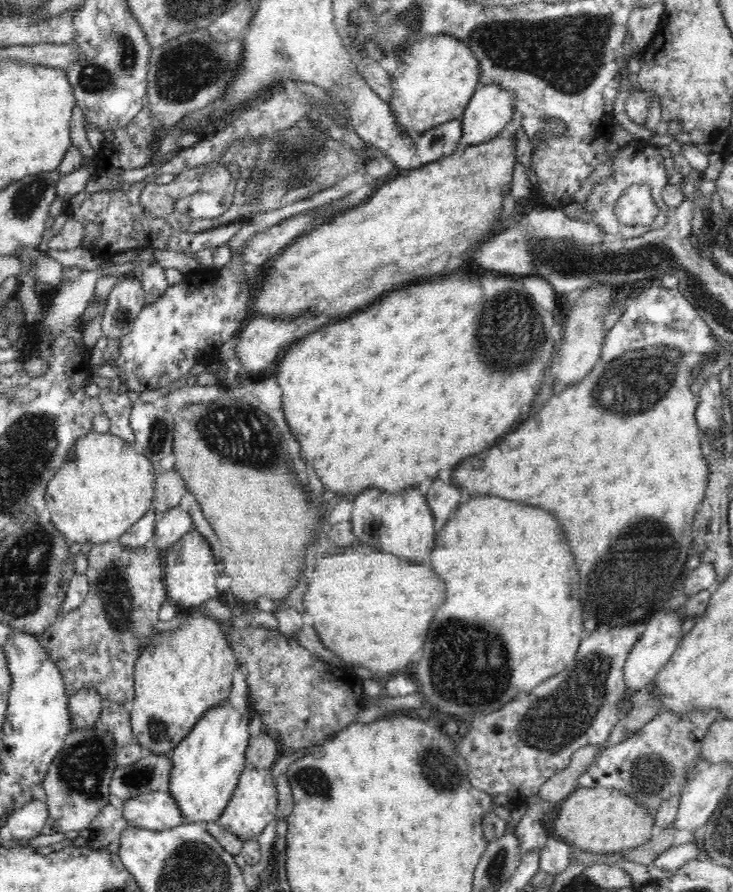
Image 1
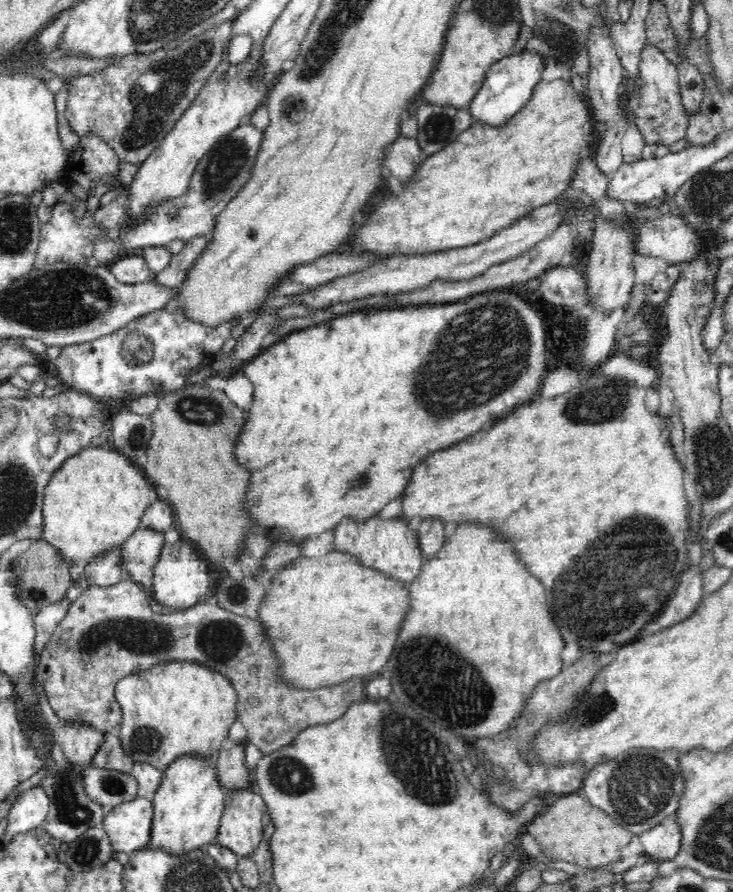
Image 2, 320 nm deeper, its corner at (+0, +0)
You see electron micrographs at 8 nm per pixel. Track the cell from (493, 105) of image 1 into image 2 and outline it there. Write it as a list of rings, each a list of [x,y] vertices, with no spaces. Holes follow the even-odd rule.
[[[515,54],[495,62],[487,71],[480,90],[475,94],[468,110],[471,118],[488,126],[505,125],[528,102],[534,87],[542,81],[545,63],[537,54]]]

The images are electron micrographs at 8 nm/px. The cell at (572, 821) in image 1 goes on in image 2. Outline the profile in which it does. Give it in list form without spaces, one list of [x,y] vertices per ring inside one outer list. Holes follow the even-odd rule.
[[[581,791],[557,799],[544,813],[527,823],[526,829],[550,860],[576,864],[582,871],[604,867],[620,860],[622,850],[630,844],[634,835],[602,807],[592,805]]]

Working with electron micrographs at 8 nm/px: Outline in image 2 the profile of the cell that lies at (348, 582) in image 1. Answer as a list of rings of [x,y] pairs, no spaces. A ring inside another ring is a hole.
[[[338,551],[322,557],[303,556],[280,569],[272,576],[259,614],[260,624],[266,629],[272,645],[276,646],[276,655],[282,661],[282,677],[294,687],[317,689],[382,670],[396,648],[402,624],[410,612],[410,589],[406,590],[404,584],[360,563],[356,556]]]

